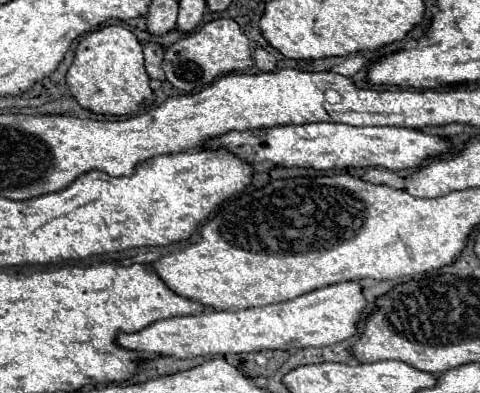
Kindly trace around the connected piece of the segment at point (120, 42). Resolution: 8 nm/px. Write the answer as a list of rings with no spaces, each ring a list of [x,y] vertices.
[[[106,25],[80,39],[74,61],[66,73],[66,83],[78,103],[94,113],[132,115],[154,103],[154,93],[148,85],[150,77],[144,69],[142,45],[136,35],[122,25]]]

